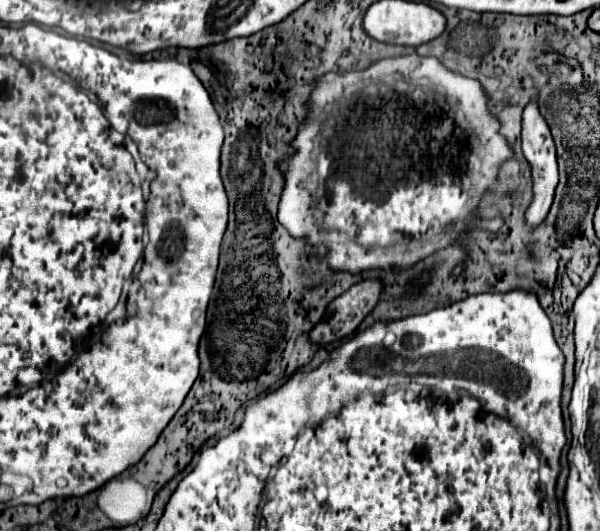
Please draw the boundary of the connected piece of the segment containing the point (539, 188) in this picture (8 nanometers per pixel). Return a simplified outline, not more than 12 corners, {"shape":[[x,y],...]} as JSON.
{"shape":[[535,103],[523,111],[523,155],[533,201],[525,221],[545,221],[559,181],[555,143]]}

